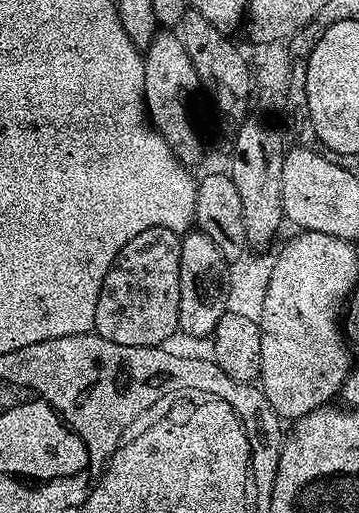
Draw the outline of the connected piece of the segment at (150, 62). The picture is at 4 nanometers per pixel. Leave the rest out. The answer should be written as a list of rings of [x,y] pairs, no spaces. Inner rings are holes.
[[[158,31],[154,35],[149,48],[144,50],[145,58],[145,107],[148,120],[159,136],[166,141],[171,139],[169,145],[177,145],[179,149],[178,160],[186,167],[194,167],[205,157],[205,141],[197,130],[197,96],[202,96],[201,80],[195,71],[195,63],[191,63],[191,55],[187,55],[187,47],[182,43],[180,36],[173,31]]]

